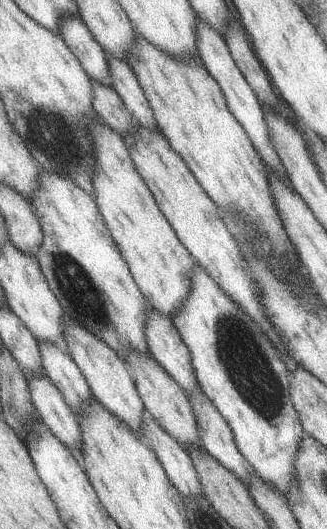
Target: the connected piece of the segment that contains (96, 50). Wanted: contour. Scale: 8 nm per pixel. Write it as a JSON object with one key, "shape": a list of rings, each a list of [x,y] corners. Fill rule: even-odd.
{"shape":[[[67,16],[60,23],[58,33],[70,47],[70,50],[78,57],[79,63],[81,63],[85,73],[91,80],[93,80],[93,82],[102,83],[103,85],[108,86],[112,85],[105,50],[99,43],[97,43],[97,41],[95,41],[93,34],[87,29],[85,22],[80,16]]]}

